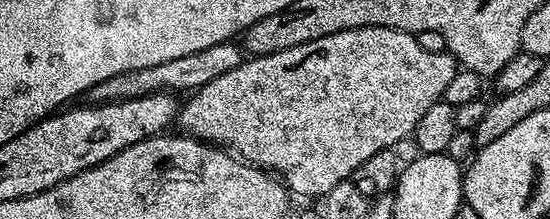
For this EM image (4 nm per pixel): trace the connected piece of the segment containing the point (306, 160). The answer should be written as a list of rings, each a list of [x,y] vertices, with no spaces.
[[[379,25],[336,31],[336,35],[324,35],[324,39],[312,39],[312,43],[304,43],[300,47],[288,47],[288,51],[276,51],[272,55],[243,60],[240,67],[227,71],[225,75],[219,75],[217,79],[212,79],[212,83],[204,83],[204,87],[191,92],[181,102],[176,125],[177,128],[182,128],[179,130],[183,134],[197,137],[200,141],[208,141],[211,145],[229,147],[242,160],[249,161],[250,164],[256,165],[260,169],[273,171],[281,178],[291,194],[299,193],[302,197],[322,199],[340,182],[351,180],[356,167],[360,167],[360,163],[364,163],[364,159],[376,155],[376,151],[395,148],[399,144],[397,141],[402,141],[405,137],[407,140],[413,134],[416,123],[420,123],[424,111],[428,111],[428,107],[432,107],[432,103],[445,98],[448,82],[452,79],[452,75],[458,73],[459,68],[458,62],[449,51],[445,53],[424,51],[424,47],[420,47],[417,36],[413,33],[405,33],[399,29],[389,29]]]

